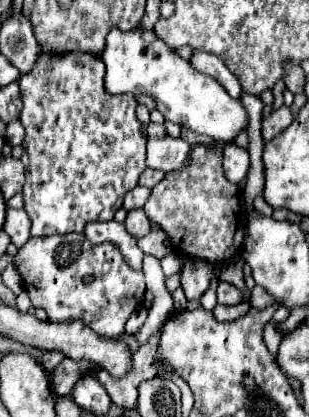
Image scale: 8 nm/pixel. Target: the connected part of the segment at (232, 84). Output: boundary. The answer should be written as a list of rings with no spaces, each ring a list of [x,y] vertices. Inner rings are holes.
[[[195,52],[191,64],[197,72],[203,72],[205,76],[213,76],[213,80],[221,80],[221,84],[225,84],[225,90],[229,90],[229,96],[233,98],[241,96],[241,86],[237,78],[225,68],[225,64],[217,56],[207,52]]]

